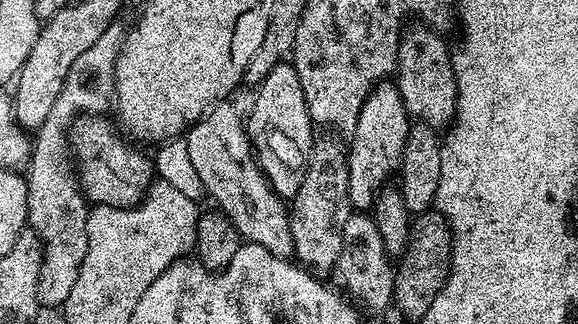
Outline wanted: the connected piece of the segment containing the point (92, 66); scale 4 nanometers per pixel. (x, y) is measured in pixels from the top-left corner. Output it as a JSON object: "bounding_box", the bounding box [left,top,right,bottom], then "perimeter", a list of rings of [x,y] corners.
{"bounding_box":[25,22,126,305],"perimeter":[[[121,22],[107,26],[103,35],[84,54],[75,58],[71,70],[67,70],[67,82],[63,82],[63,90],[59,98],[55,98],[55,106],[51,106],[51,114],[47,114],[47,118],[35,132],[25,185],[29,215],[27,224],[40,238],[41,247],[45,249],[39,282],[42,305],[63,304],[74,289],[75,280],[79,278],[80,266],[88,248],[87,218],[91,205],[77,183],[75,164],[71,159],[71,140],[69,144],[69,136],[65,131],[80,112],[105,112],[108,108],[110,111],[111,101],[115,96],[115,62],[121,53],[126,31],[126,25],[121,25]]]}

